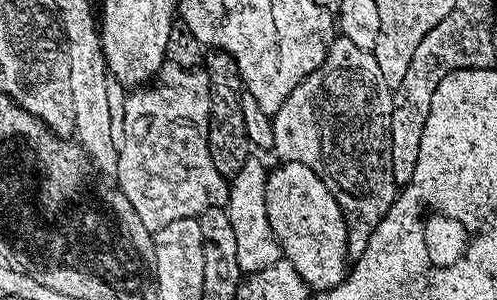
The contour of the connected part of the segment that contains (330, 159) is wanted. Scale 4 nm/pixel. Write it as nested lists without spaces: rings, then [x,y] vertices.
[[[336,36],[325,59],[317,70],[309,73],[287,96],[285,103],[271,117],[274,128],[272,150],[281,163],[297,161],[316,172],[344,213],[348,239],[351,242],[370,240],[374,228],[396,203],[398,187],[392,175],[390,156],[390,120],[394,91],[382,80],[378,60],[371,50],[358,48],[351,40]]]

